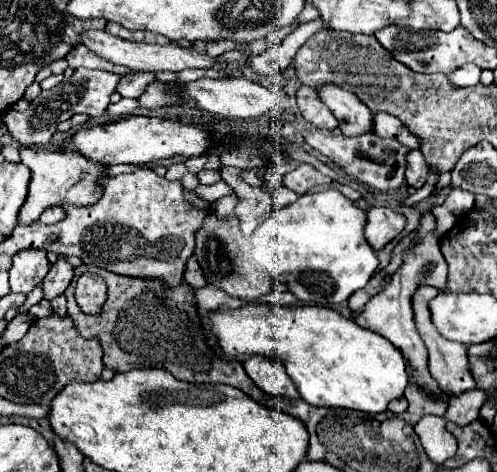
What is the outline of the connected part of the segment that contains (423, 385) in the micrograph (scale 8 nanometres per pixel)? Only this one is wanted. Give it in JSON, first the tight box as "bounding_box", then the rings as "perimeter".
{"bounding_box":[352,212,448,398],"perimeter":[[[426,212],[426,214],[422,214],[420,224],[416,228],[412,248],[406,248],[404,262],[394,272],[390,284],[382,292],[378,292],[358,316],[352,316],[352,320],[358,326],[362,326],[366,330],[372,330],[372,332],[378,332],[380,336],[388,338],[406,356],[406,360],[412,368],[414,384],[420,390],[424,390],[424,392],[428,392],[430,396],[436,396],[436,398],[440,398],[442,392],[440,392],[438,384],[434,382],[434,378],[428,372],[428,352],[426,352],[426,346],[424,346],[420,334],[416,332],[414,312],[412,312],[410,300],[412,300],[414,288],[418,288],[418,284],[430,284],[430,286],[442,290],[446,286],[446,274],[448,274],[448,264],[446,264],[446,260],[442,256],[442,250],[440,250],[440,238],[436,236],[436,218],[434,218],[432,212]]]}

